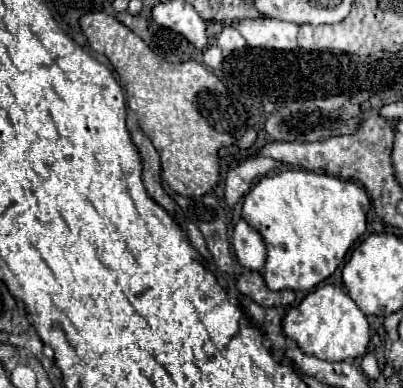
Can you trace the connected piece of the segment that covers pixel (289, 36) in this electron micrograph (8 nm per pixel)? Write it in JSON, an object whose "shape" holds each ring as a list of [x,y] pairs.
{"shape":[[[256,18],[248,22],[238,22],[236,28],[252,48],[264,50],[296,50],[298,48],[298,24],[274,20],[274,18]]]}

